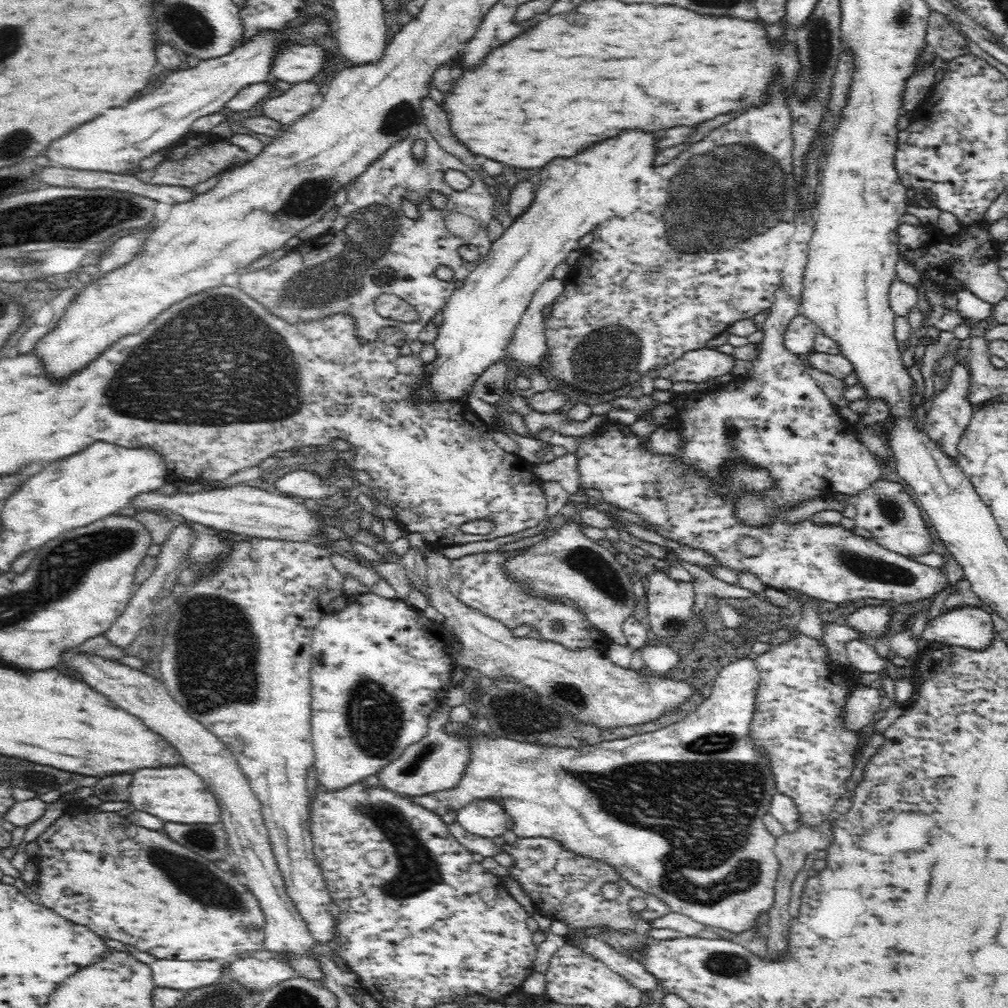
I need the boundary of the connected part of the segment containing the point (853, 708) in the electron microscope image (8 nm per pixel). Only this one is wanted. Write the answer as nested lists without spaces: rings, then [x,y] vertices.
[[[856,686],[845,704],[843,722],[852,730],[862,729],[875,722],[882,712],[885,702],[881,690],[873,687]]]

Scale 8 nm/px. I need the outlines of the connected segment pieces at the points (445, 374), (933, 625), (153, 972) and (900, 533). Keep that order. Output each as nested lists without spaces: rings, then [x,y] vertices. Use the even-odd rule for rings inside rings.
[[[622,128],[616,136],[608,136],[568,158],[552,158],[540,166],[538,188],[532,192],[528,206],[517,213],[510,226],[504,227],[500,236],[490,242],[488,252],[472,266],[468,276],[459,282],[448,296],[442,308],[442,325],[436,327],[436,338],[432,344],[437,350],[437,358],[427,364],[429,381],[443,398],[462,398],[462,390],[470,389],[470,380],[478,370],[488,363],[505,356],[504,348],[509,344],[518,318],[528,304],[530,294],[540,286],[542,280],[552,277],[558,264],[565,261],[568,254],[580,249],[579,239],[592,232],[600,220],[612,218],[612,214],[628,210],[628,196],[632,196],[630,182],[650,182],[652,166],[656,154],[654,132],[642,132],[640,128]]]
[[[979,607],[949,609],[934,618],[922,636],[948,646],[983,651],[996,638],[991,616]]]
[[[156,958],[152,962],[147,962],[150,979],[155,986],[166,988],[184,989],[192,986],[203,986],[212,984],[216,978],[220,978],[221,973],[225,973],[223,966],[218,964],[213,958],[208,960],[184,960],[183,958]]]
[[[886,479],[872,480],[864,490],[856,492],[853,505],[856,508],[854,524],[870,534],[870,541],[882,548],[908,558],[916,558],[930,553],[932,536],[920,516],[918,506],[904,492],[900,483]]]

